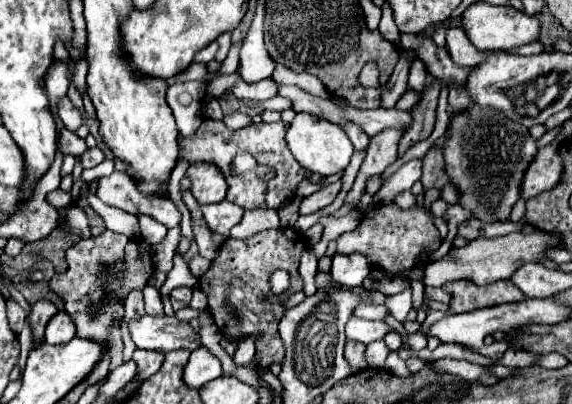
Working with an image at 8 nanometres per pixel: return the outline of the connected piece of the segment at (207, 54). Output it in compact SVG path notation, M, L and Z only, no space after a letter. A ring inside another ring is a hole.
M211 42L211 44L209 44L209 46L205 46L201 52L197 52L195 62L201 62L201 64L211 62L211 60L213 60L213 56L215 56L215 52L217 52L217 48L219 48L219 44L217 44L217 42Z

